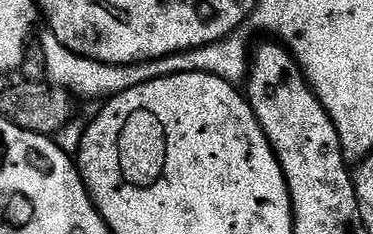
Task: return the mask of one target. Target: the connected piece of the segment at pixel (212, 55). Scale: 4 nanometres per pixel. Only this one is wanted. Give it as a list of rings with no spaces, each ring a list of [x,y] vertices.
[[[44,29],[39,32],[40,51],[44,54],[44,67],[48,70],[47,78],[53,84],[66,89],[74,97],[80,95],[84,99],[100,99],[107,101],[113,95],[121,95],[124,91],[134,89],[151,79],[170,77],[178,73],[206,73],[214,77],[222,77],[227,83],[239,84],[250,70],[250,47],[244,33],[233,33],[205,47],[195,47],[189,51],[179,51],[173,55],[164,55],[161,59],[145,59],[143,63],[100,63],[96,59],[88,59],[84,55],[66,49],[54,37],[54,33]]]

